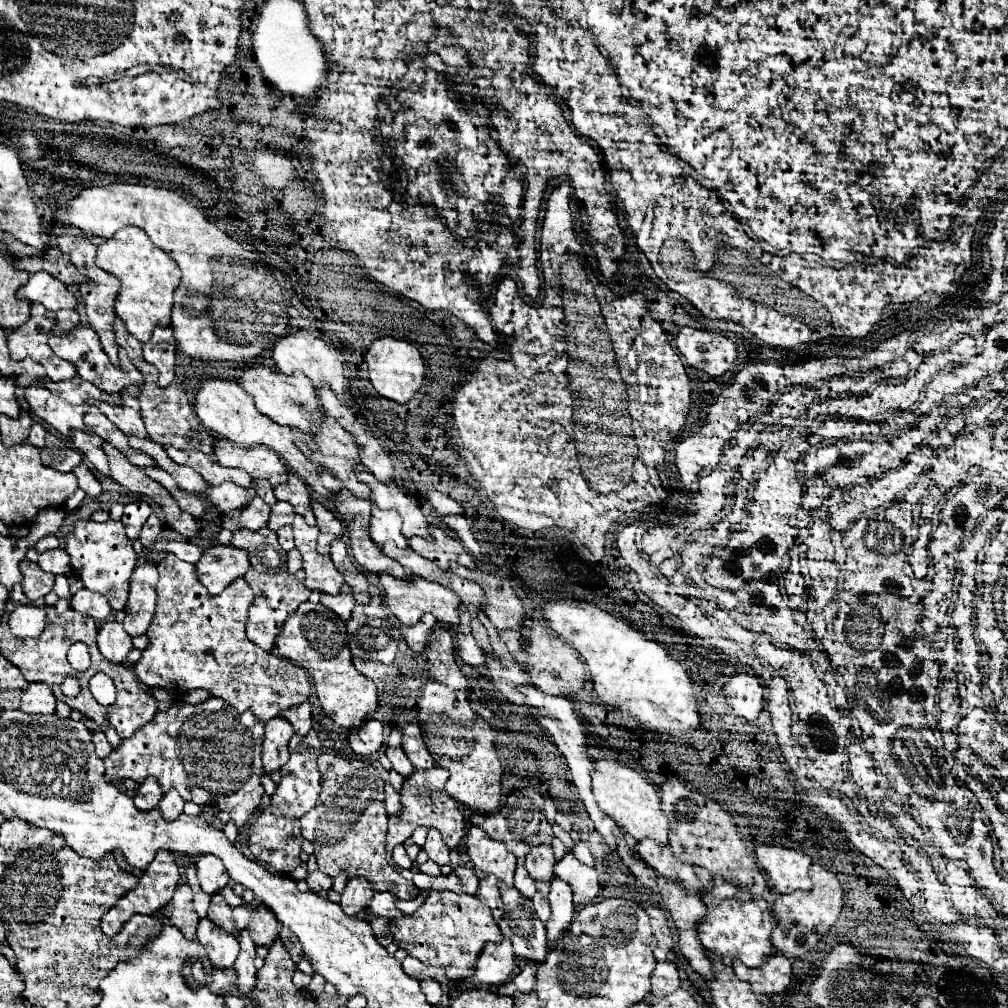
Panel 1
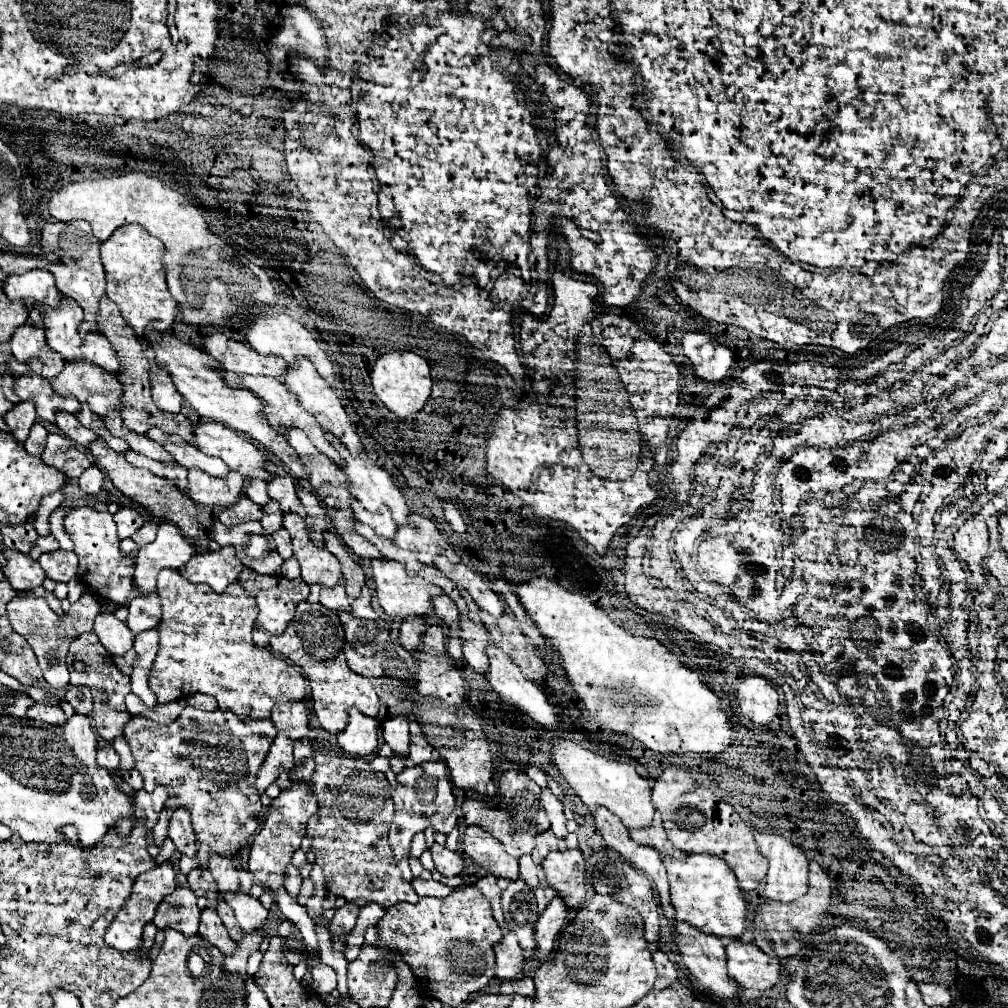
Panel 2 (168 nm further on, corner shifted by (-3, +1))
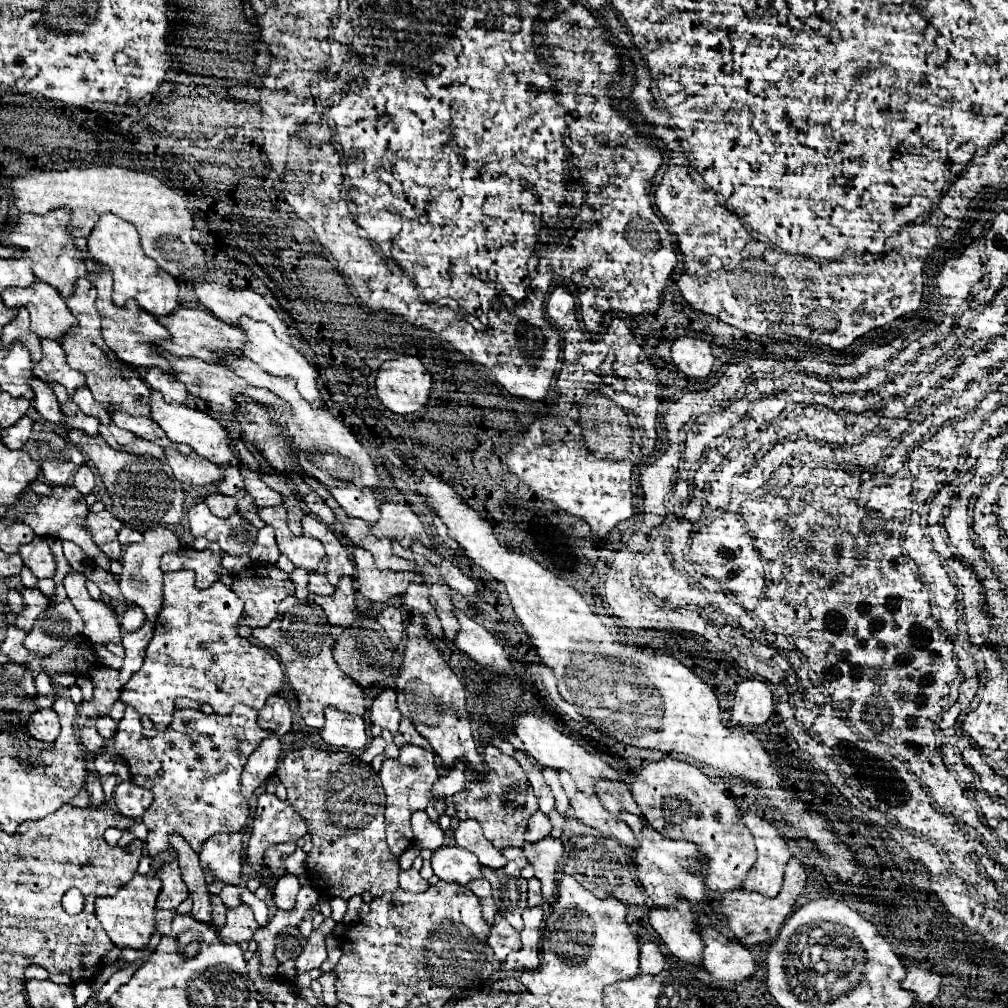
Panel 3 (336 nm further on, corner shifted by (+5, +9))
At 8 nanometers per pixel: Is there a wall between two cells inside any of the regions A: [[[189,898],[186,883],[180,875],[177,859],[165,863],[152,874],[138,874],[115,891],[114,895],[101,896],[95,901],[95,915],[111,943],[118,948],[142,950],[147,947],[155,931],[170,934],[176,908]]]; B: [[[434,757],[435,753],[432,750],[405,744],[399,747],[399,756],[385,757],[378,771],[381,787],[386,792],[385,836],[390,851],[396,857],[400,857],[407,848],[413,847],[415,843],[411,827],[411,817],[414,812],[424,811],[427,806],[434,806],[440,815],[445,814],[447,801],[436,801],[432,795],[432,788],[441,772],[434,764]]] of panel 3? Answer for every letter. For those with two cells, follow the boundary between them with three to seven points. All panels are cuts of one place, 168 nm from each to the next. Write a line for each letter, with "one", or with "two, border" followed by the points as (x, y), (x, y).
A: two, border (153, 873), (160, 881), (159, 893), (154, 906), (154, 925), (156, 930)
B: one

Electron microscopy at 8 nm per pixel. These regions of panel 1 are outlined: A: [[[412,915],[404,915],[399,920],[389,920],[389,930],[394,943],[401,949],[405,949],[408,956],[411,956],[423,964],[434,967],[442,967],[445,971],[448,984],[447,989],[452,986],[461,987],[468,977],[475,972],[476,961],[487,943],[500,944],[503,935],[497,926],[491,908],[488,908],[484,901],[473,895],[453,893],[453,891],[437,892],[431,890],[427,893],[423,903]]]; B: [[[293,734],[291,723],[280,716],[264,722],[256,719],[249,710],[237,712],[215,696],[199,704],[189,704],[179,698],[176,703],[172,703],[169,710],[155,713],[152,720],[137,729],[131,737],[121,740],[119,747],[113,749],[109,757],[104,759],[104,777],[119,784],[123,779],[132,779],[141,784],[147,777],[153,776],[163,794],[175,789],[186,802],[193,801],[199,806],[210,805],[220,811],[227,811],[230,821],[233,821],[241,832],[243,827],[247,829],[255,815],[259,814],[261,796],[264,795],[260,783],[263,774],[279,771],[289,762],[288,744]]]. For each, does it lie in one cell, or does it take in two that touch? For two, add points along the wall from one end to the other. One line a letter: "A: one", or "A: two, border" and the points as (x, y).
A: one
B: two, border (265, 722), (261, 742), (261, 764), (265, 773)

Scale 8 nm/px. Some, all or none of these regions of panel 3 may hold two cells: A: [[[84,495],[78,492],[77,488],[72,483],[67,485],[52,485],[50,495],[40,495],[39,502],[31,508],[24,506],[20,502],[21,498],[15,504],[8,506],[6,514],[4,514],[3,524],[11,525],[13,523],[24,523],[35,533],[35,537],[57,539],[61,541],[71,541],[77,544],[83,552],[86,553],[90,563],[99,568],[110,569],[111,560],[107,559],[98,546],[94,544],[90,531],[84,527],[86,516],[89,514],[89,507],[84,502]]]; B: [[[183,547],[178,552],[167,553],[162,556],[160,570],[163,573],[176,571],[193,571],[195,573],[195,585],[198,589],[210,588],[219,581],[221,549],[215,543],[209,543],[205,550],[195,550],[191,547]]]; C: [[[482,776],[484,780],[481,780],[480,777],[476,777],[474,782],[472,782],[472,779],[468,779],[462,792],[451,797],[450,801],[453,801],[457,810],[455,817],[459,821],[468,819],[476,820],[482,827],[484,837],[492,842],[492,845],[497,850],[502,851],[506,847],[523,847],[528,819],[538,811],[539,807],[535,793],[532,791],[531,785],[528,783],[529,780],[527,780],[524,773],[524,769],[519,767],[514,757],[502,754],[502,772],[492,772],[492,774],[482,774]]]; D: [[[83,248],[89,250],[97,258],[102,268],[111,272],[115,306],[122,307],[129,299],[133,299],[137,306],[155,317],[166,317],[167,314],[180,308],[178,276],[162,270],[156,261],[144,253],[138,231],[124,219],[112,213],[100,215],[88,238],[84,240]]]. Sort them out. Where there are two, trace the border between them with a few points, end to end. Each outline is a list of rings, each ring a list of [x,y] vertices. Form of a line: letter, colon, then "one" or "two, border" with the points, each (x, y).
A: one
B: one
C: one
D: one

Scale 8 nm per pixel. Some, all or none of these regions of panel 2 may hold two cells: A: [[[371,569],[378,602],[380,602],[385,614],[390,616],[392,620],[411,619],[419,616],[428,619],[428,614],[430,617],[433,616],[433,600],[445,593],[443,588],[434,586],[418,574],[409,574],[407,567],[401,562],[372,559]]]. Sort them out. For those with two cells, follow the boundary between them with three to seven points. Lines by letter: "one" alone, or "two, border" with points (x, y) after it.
A: one

